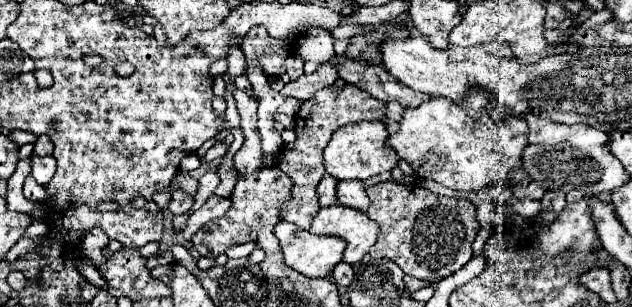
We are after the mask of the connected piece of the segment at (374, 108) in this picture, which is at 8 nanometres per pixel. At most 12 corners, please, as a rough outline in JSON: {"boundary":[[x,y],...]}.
{"boundary":[[324,87],[294,117],[278,167],[292,177],[282,217],[310,229],[322,151],[348,123],[380,121],[358,87]]}

